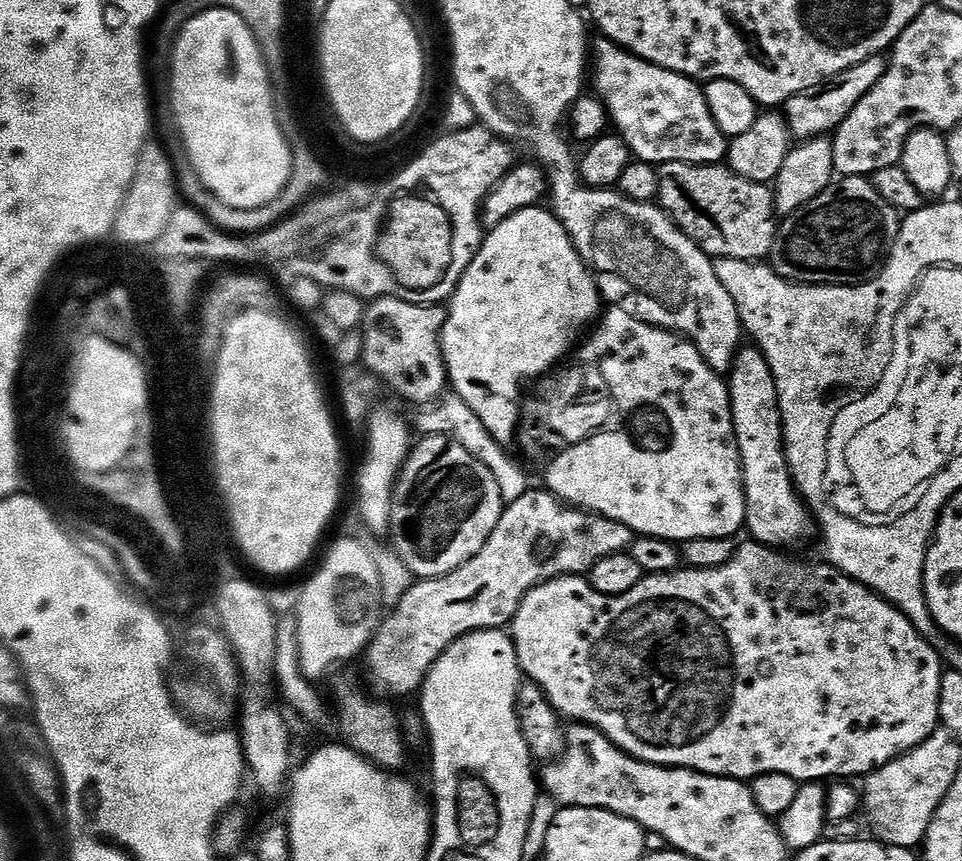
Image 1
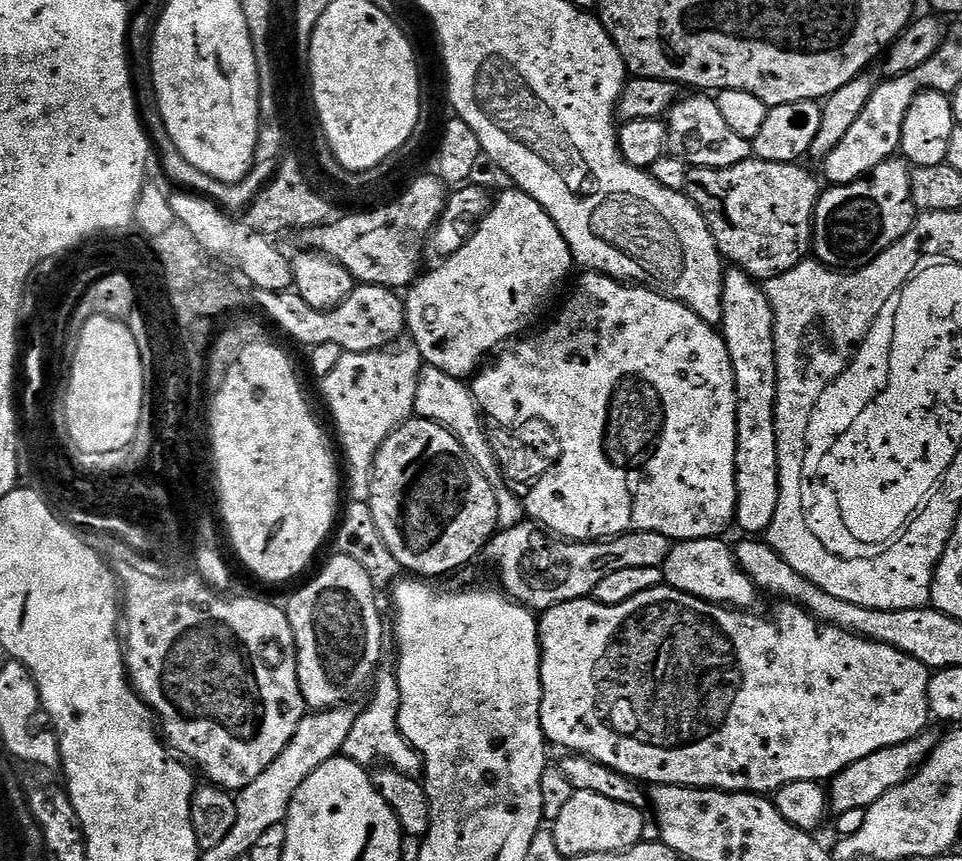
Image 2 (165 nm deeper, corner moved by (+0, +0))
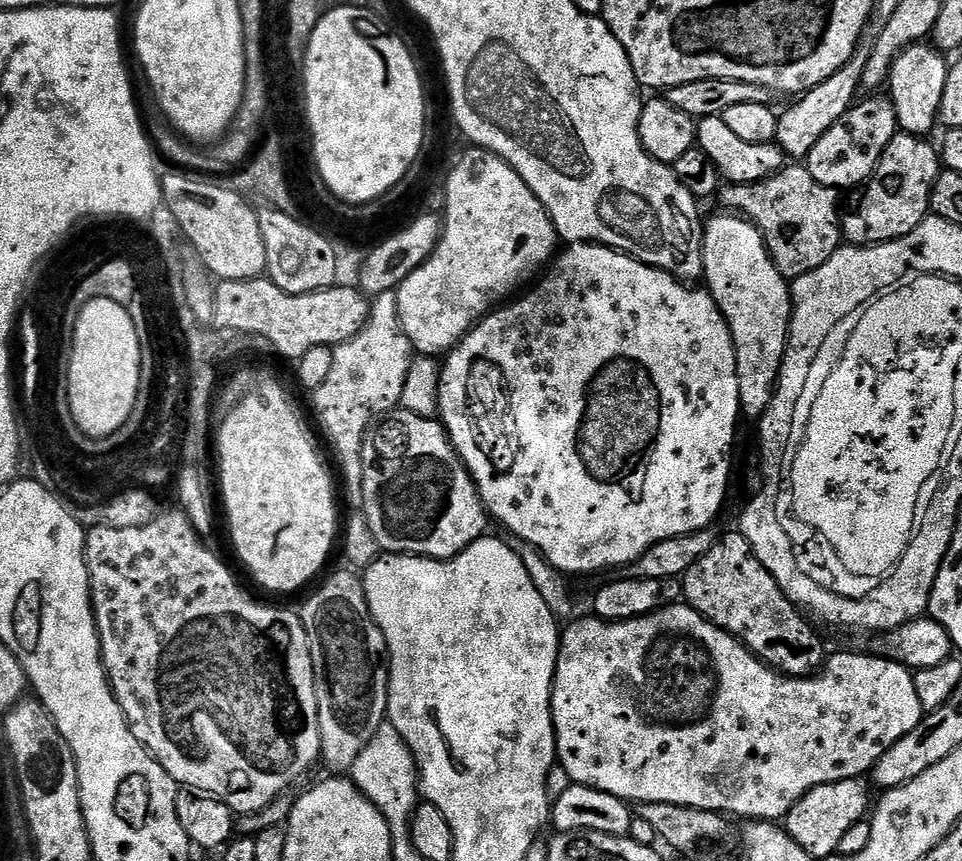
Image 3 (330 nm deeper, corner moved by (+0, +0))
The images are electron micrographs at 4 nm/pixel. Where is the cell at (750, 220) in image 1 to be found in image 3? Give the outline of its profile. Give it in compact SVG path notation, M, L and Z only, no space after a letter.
M785 166L770 178L759 180L753 184L728 184L719 193L718 200L725 204L725 209L748 219L757 230L764 235L764 245L768 248L774 266L791 282L799 276L810 274L810 270L818 270L842 246L842 196L837 189L822 186L822 182L814 182L814 178L804 166Z

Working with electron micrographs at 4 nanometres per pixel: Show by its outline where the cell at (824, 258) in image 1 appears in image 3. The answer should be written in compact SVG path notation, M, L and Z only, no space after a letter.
M897 131L886 146L878 166L862 190L847 197L842 208L842 236L849 245L885 244L914 231L929 215L932 187L942 171L942 161L935 143L922 136Z

